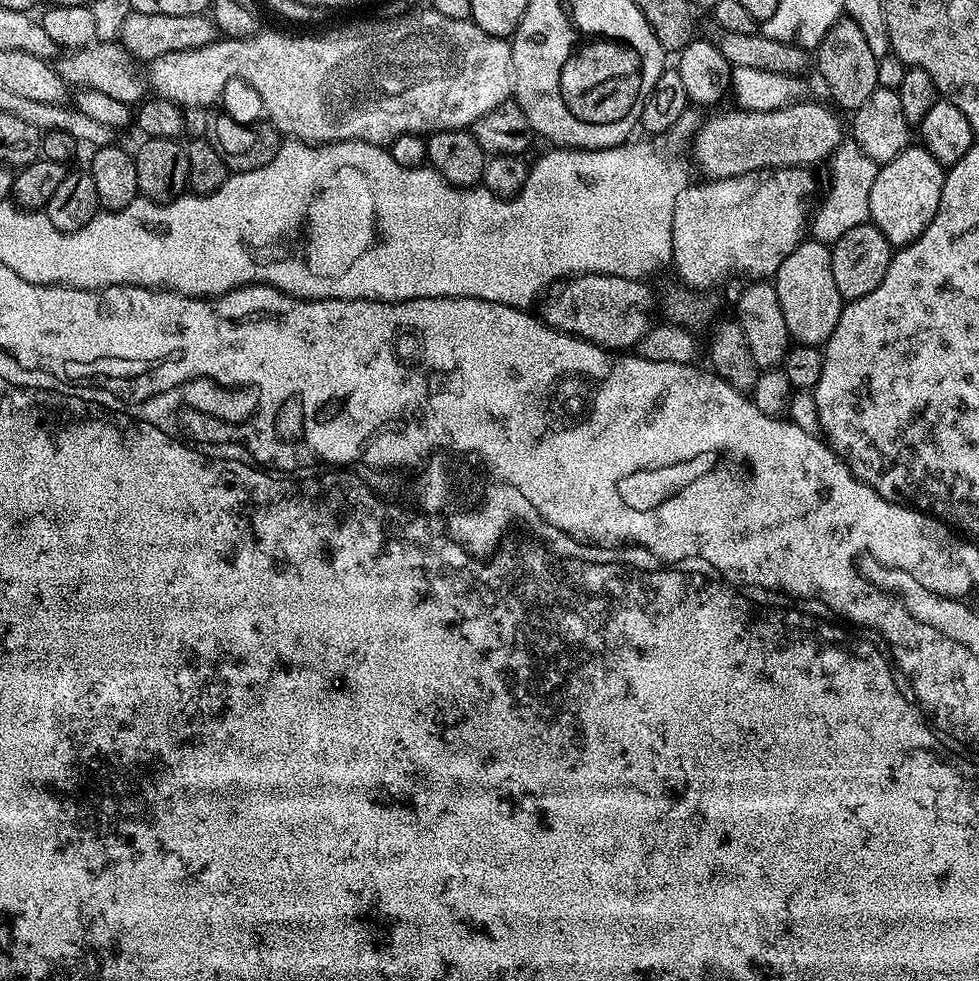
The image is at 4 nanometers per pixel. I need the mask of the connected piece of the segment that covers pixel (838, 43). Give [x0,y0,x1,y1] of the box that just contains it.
[814,18,878,110]

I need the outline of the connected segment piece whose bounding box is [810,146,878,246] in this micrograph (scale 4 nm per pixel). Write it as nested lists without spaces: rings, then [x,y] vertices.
[[[841,146],[832,153],[832,189],[820,206],[820,213],[815,213],[810,232],[815,239],[829,246],[836,243],[846,230],[854,226],[869,223],[870,220],[870,186],[874,186],[877,165],[862,150],[855,146]]]

